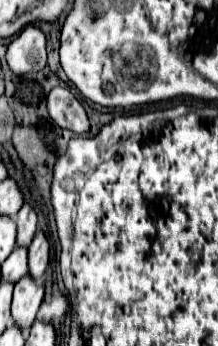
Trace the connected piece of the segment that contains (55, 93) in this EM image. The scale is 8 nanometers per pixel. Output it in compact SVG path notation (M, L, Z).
M58 86L58 88L50 90L50 94L46 96L46 106L48 106L50 118L60 128L68 128L74 134L88 132L88 128L90 128L88 116L84 112L82 104L74 98L74 94L68 88Z

